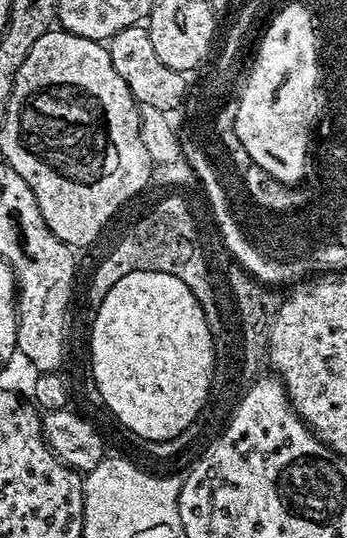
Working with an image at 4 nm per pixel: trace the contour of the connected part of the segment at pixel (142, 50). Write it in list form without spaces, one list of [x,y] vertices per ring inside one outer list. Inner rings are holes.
[[[145,25],[130,26],[116,32],[109,38],[108,49],[112,56],[112,68],[120,72],[124,84],[128,84],[134,101],[139,107],[147,106],[163,112],[171,112],[170,110],[177,111],[182,106],[180,104],[186,98],[188,79],[183,71],[168,68],[168,64],[164,64],[164,60],[156,56],[156,48],[152,48],[152,36]]]

